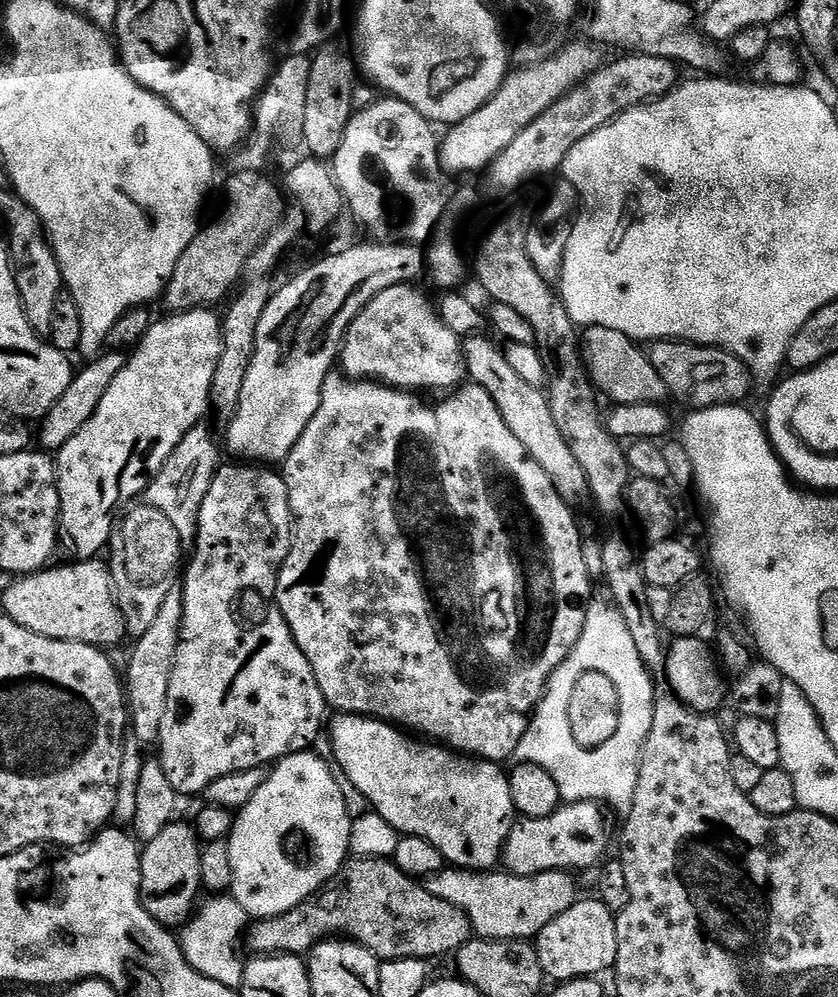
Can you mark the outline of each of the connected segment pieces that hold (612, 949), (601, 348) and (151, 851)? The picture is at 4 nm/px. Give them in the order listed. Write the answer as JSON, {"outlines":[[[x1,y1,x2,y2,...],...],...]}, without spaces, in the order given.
{"outlines":[[[580,898,568,907,566,914,558,914,550,926,543,928,534,938,534,943,538,962,549,981,581,980,587,976,596,978,601,975,599,972,616,967,616,916,600,899]],[[589,325,583,329,579,339,581,360,584,368,588,372,593,388,599,395,604,395,611,401,613,405,632,405,646,403,663,403,667,399,667,388,662,378,654,370,653,364,649,362,648,355,635,341,629,339,628,336,620,331,612,330,609,327,598,327]],[[170,822,153,840,143,845,140,854,140,901,150,918,161,926,183,925,197,907,196,895,201,895,201,841,191,823]]]}

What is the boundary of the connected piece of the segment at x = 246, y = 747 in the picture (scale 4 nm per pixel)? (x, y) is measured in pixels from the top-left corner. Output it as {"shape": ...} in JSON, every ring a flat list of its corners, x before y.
{"shape":[[240,462,232,463,236,464,225,463,216,469,216,476,210,482,210,490,206,490,206,498,202,502,200,513,196,519,194,541,196,549,193,552,191,549,190,559,182,572,184,616,181,618,180,640,170,674,166,718,162,718,162,730,158,741,158,749,160,748,158,759,162,770,166,772,166,778,170,778,170,786,181,797,199,797,208,789,210,782,218,782,218,778,226,778,226,774,272,766,286,756,292,756,296,752,309,751,313,747,312,743,315,742,316,735,320,732,320,727,323,724,325,727,326,724,324,695,314,678,314,670,310,666,306,654,302,654,302,650,292,637,292,631,288,623,284,621,280,607,276,605,276,576,280,573,280,565,288,556,288,547,292,545,292,511,286,482,279,471,269,470,264,466,245,466]]}

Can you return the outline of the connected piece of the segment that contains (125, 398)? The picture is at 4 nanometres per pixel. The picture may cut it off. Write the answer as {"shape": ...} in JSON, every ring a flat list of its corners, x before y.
{"shape":[[199,308,193,312,179,312,177,314,165,315,165,320,157,319,148,328,148,333,142,338,142,342,137,344,134,351,127,357,124,369,118,374,118,378,114,378,114,382,110,382,110,390,106,390,106,394,102,394,102,402,98,406,98,410,94,410,94,414,90,418,90,422,86,422,86,426,82,426,82,430,78,430,78,434,74,434,74,438,70,438,70,442,66,442,66,446,62,446,59,452,54,456,54,467,56,470,56,489,58,490,58,498,60,499,60,526,59,531,68,539,68,544,72,547,72,552,77,561,83,562,99,557,100,551,109,547,112,539,112,529,117,523,117,513,123,509,124,505,130,500,136,499,137,496,148,489,152,485,158,473,162,470,162,466,166,462,166,458,170,458,170,454,174,454,174,450,178,446,178,442,182,442,182,438,186,438,186,434,190,429,197,427,201,423,200,420,210,408,210,386,214,382,214,370,218,366,218,354,222,354,222,323,219,315,211,308]]}

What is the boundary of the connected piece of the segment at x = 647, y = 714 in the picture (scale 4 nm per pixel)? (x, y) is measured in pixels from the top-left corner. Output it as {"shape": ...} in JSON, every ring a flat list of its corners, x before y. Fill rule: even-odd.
{"shape":[[594,600,587,605,584,628,580,631,578,642,548,679,544,695,529,719,528,728,522,734,514,756,517,761,537,764,543,772,548,772,558,786,561,801,591,800,605,805,608,803,610,807,617,808,620,814,624,814,634,798,634,786,640,769,640,750,652,725,652,705,656,702,657,693,652,692,652,680,644,669,647,668,645,661,640,659,634,642,628,639,628,631,620,613,611,603,603,604,600,600],[590,671,608,672,616,680,617,687,622,688,624,715,614,744,588,755,579,753,576,746,571,744,566,706,573,683,577,682,580,675]]}

